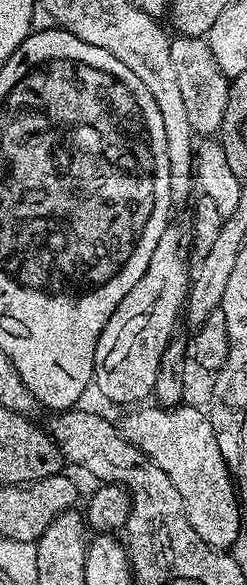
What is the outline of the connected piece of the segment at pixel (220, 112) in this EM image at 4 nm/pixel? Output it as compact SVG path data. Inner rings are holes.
M175 37L171 39L173 70L177 73L177 86L185 101L185 113L189 113L189 125L199 137L211 137L223 126L229 79L221 73L213 53L203 37Z

